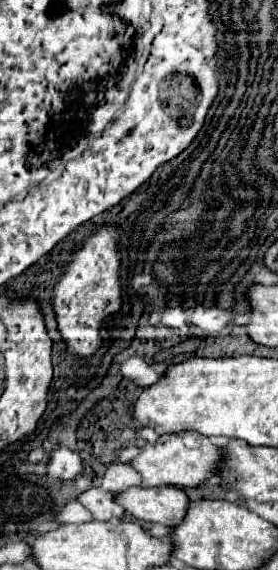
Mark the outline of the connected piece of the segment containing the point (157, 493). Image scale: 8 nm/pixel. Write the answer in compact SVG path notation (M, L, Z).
M127 488L119 492L119 504L131 516L149 524L177 526L189 508L189 498L181 488Z

